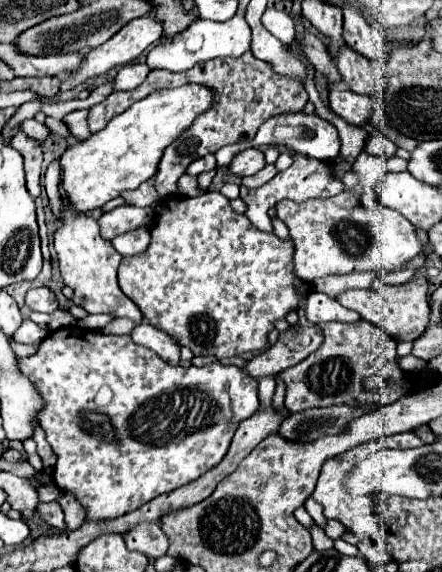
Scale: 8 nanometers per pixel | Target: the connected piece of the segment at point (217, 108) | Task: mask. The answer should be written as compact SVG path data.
M246 51L242 57L216 57L216 59L198 63L196 67L192 67L190 71L184 71L184 73L168 73L168 71L158 71L158 69L150 71L146 81L142 85L138 85L136 89L110 93L102 103L94 105L90 109L90 117L88 117L90 131L92 133L100 131L112 117L126 111L134 101L146 97L154 89L178 87L184 83L200 83L200 85L212 87L216 91L216 103L212 109L202 113L202 117L198 117L194 121L194 125L190 125L190 129L186 129L182 133L182 137L178 137L178 141L174 141L174 145L170 145L166 149L166 153L162 155L162 161L158 165L158 177L154 177L154 187L158 189L160 199L178 195L176 181L184 175L186 167L192 161L204 157L206 153L216 153L224 145L232 145L238 141L244 141L244 143L252 141L256 137L262 121L266 121L268 117L278 115L278 113L302 111L308 101L308 95L306 95L304 87L300 85L300 81L296 81L294 77L282 77L280 73L276 73L272 69L270 63L260 61L258 57L252 55L252 51Z

